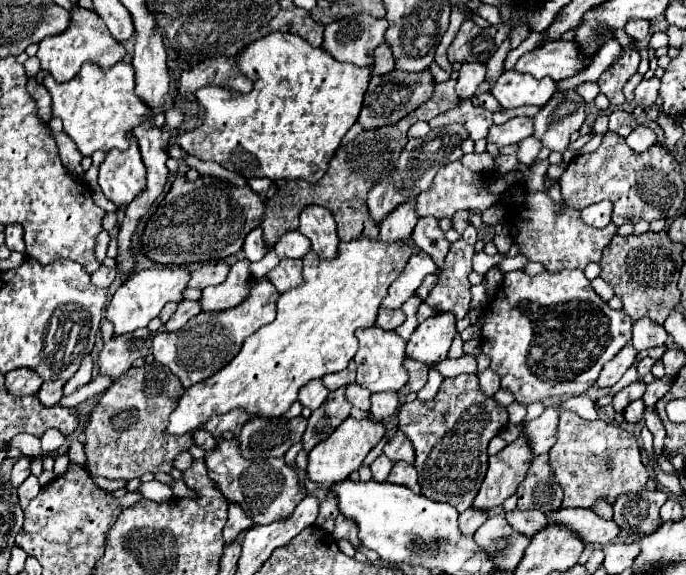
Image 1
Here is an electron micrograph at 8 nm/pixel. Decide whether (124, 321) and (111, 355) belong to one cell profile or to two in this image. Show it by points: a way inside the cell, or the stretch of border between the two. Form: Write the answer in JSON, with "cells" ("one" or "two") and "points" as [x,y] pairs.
{"cells":"two","points":[[105,319],[109,320],[114,325],[114,334],[116,336],[125,333],[131,333],[131,331],[134,331],[135,329],[147,328]]}

